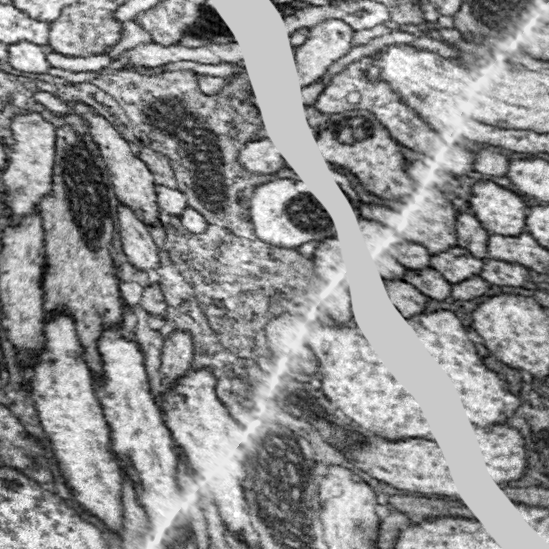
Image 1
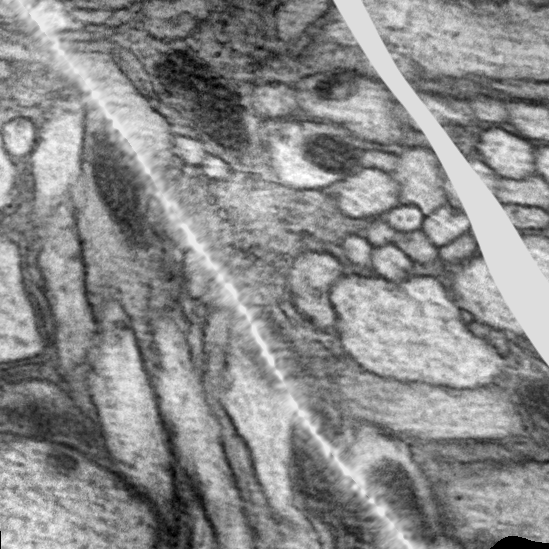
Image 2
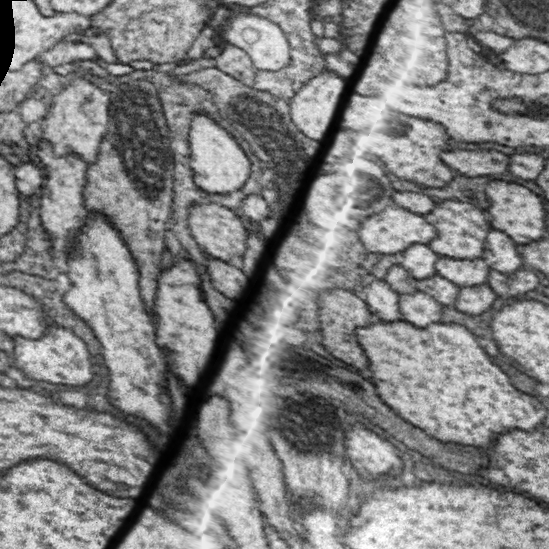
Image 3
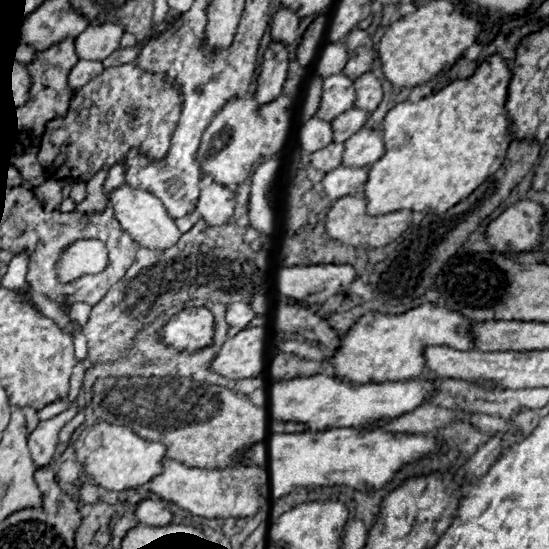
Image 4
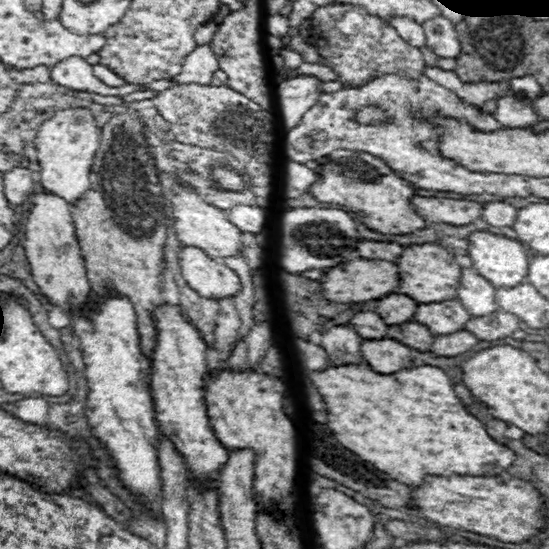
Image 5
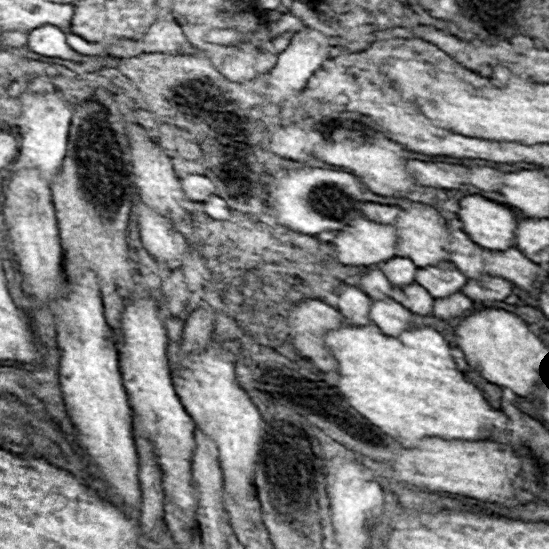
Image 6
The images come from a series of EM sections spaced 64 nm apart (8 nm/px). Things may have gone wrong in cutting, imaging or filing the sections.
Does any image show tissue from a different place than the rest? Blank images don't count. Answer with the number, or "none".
none

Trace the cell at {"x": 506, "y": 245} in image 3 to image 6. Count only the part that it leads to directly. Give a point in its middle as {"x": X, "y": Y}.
{"x": 464, "y": 254}

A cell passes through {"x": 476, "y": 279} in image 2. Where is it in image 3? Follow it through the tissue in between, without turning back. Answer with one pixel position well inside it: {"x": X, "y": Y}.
{"x": 529, "y": 333}

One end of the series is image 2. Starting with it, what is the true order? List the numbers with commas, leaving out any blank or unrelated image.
2, 1, 6, 5, 4, 3

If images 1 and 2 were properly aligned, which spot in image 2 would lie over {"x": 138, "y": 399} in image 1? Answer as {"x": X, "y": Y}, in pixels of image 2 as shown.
{"x": 184, "y": 368}

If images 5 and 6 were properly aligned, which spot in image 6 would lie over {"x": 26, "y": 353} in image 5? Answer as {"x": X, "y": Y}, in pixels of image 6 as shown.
{"x": 0, "y": 321}

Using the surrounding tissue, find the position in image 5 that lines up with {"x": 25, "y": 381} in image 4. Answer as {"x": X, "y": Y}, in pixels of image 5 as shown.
{"x": 131, "y": 39}

